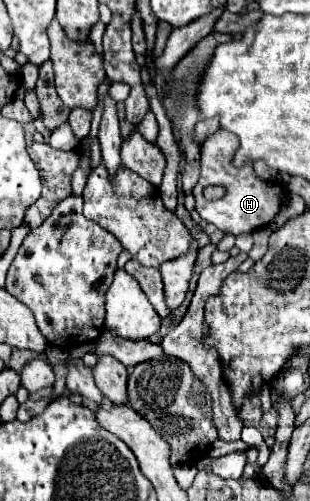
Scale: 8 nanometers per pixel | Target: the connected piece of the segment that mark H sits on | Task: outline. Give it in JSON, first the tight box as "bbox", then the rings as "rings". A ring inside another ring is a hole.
{"bbox":[193,128,285,236],"rings":[[[219,128],[215,134],[211,134],[201,146],[201,176],[193,188],[193,194],[197,200],[197,212],[203,216],[203,220],[215,224],[225,234],[235,234],[235,236],[247,234],[247,232],[253,232],[255,228],[271,224],[285,200],[283,186],[279,186],[279,182],[273,182],[273,180],[271,182],[261,180],[255,174],[253,164],[233,166],[233,156],[237,148],[239,148],[237,136],[227,132],[225,128]],[[207,186],[223,186],[227,194],[221,200],[207,202],[203,198],[203,190]]]}

